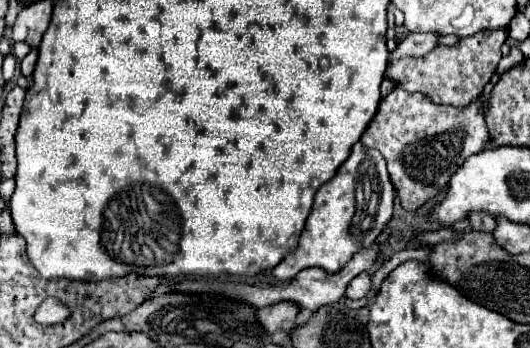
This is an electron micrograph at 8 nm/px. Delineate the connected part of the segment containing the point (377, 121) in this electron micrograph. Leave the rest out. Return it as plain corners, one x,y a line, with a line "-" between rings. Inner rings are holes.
395,87
381,101
377,115
361,135
361,143
377,149
385,157
401,207
405,211
417,211
429,199
447,189
451,175
469,155
487,149
489,133
483,119
483,95
481,99
475,99
475,103
461,109
451,105
435,105
423,93
409,93

